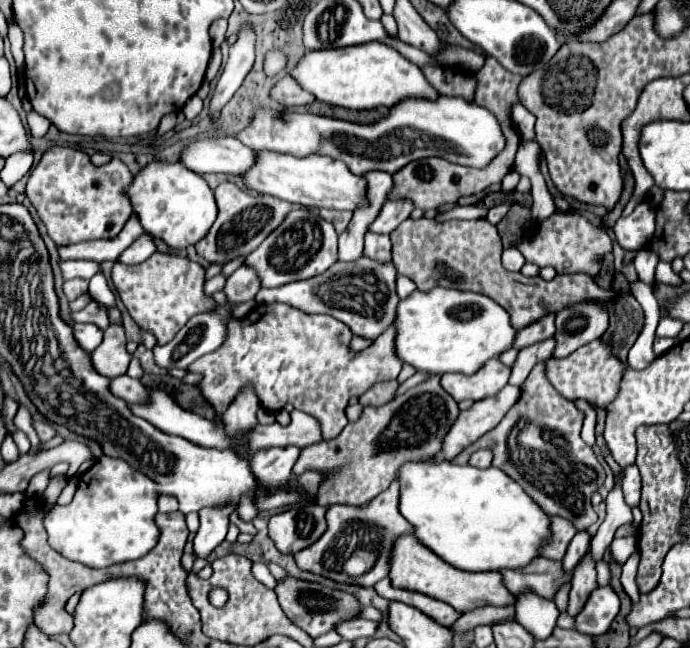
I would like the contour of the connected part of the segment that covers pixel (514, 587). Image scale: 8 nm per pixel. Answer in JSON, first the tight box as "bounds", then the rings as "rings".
{"bounds":[500,558,570,598],"rings":[[[536,558],[536,562],[530,562],[528,566],[520,566],[520,570],[500,570],[504,578],[504,586],[512,590],[512,594],[518,594],[526,588],[532,588],[542,598],[554,598],[558,588],[570,578],[562,570],[560,562],[548,560],[548,558]]]}

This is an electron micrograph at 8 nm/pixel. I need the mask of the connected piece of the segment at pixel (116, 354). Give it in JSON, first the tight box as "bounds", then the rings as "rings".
{"bounds":[92,326,132,378],"rings":[[[122,326],[106,328],[102,344],[96,350],[92,350],[92,364],[106,378],[126,374],[130,358],[132,356],[126,350],[126,336]]]}

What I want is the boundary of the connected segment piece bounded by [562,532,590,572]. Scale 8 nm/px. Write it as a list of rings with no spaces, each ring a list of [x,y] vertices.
[[[578,532],[578,534],[572,538],[572,542],[570,542],[570,546],[568,546],[568,552],[566,552],[564,560],[562,560],[564,570],[568,570],[568,572],[574,570],[574,566],[578,564],[578,560],[586,554],[588,544],[590,544],[590,534],[588,534],[588,532]]]

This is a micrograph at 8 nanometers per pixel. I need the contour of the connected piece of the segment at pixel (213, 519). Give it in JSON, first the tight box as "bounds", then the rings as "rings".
{"bounds":[194,506,234,558],"rings":[[[232,506],[204,508],[198,512],[200,514],[200,532],[196,532],[194,552],[200,558],[206,558],[226,538],[232,512],[234,512]]]}

